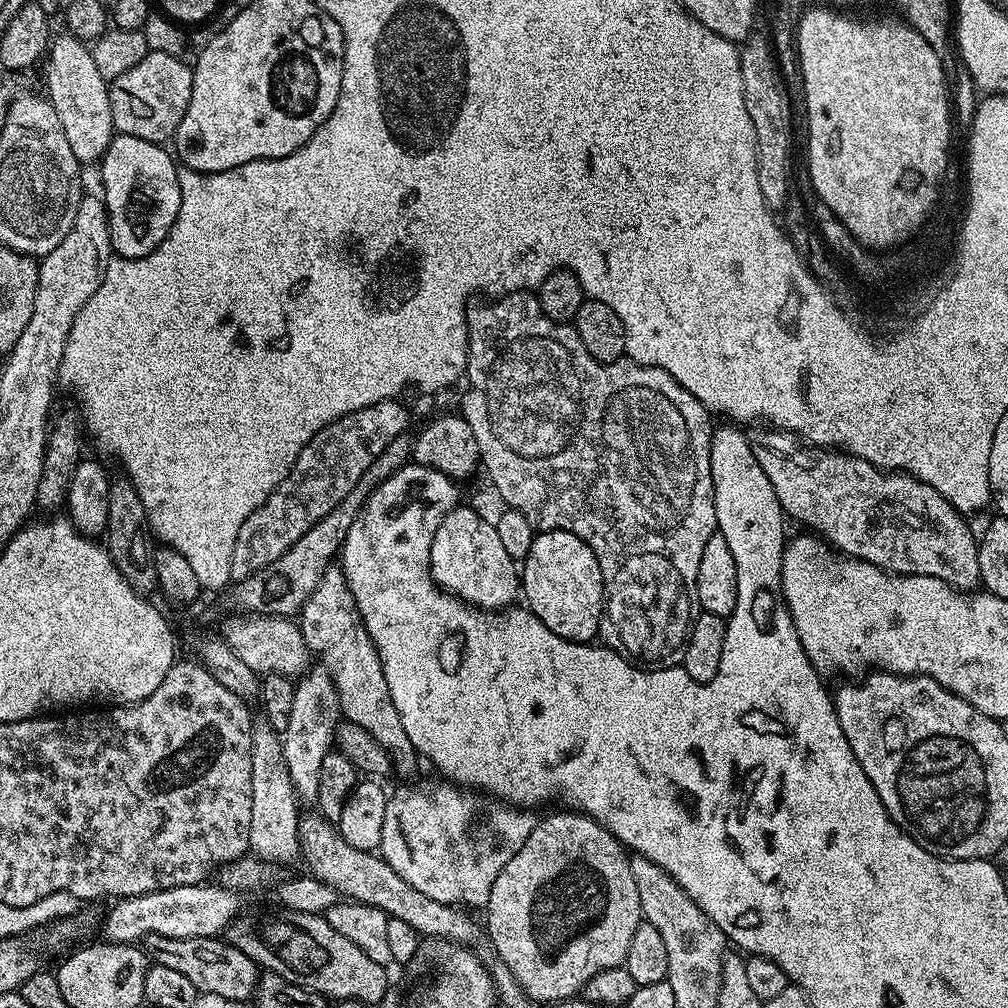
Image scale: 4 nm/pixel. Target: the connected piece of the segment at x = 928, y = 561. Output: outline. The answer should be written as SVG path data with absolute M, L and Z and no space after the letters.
M764 430L768 432L760 432L754 436L752 440L752 449L758 458L758 466L762 466L762 470L766 470L766 478L770 478L770 486L774 486L774 494L778 498L778 502L784 507L785 517L801 520L804 524L809 524L813 533L819 534L835 551L850 556L858 560L865 560L884 568L887 572L895 572L901 576L929 576L930 578L938 578L944 584L949 584L951 588L957 590L976 590L981 587L980 571L978 570L978 550L980 545L977 537L972 537L972 532L968 529L968 524L963 515L956 511L956 507L944 497L938 494L938 490L934 490L934 486L930 486L926 482L916 480L902 472L875 468L869 460L863 460L857 456L841 454L836 450L825 450L815 446L809 446L799 436L785 432L783 430Z

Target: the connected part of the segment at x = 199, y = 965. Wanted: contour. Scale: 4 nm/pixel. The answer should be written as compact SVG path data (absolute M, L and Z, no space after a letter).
M145 936L142 941L147 955L155 963L170 966L170 970L178 970L185 978L194 982L197 993L218 994L218 998L231 1000L253 999L258 979L258 965L242 950L228 943L227 939L215 936L202 938L166 938L165 936Z

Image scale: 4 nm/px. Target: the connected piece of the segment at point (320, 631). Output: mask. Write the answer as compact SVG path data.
M333 566L322 574L322 582L318 582L314 594L310 594L300 608L298 623L308 649L314 654L320 655L321 652L324 655L322 664L336 687L343 719L362 726L366 734L388 749L395 771L397 768L402 775L410 775L416 768L418 753L410 738L406 738L398 710L394 710L394 698L390 698L390 686L386 686L386 674L382 672L378 650L350 594L343 567Z

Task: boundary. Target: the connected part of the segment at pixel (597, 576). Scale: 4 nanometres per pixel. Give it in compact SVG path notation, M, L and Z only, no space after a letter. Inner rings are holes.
M554 530L553 532L537 532L530 546L530 554L522 561L522 596L528 611L533 612L554 634L567 640L592 642L597 639L600 630L600 617L604 614L604 579L598 566L598 558L594 558L594 550L569 532Z

